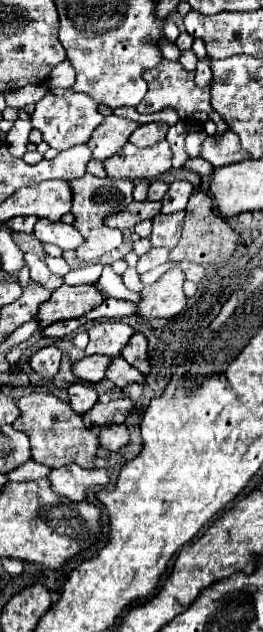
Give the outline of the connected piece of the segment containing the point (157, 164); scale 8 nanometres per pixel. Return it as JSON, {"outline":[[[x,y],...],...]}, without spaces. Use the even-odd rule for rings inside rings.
{"outline":[[[160,142],[150,148],[136,148],[126,144],[120,154],[106,160],[106,172],[112,180],[130,178],[130,180],[154,180],[164,172],[170,172],[172,150],[168,142]]]}

